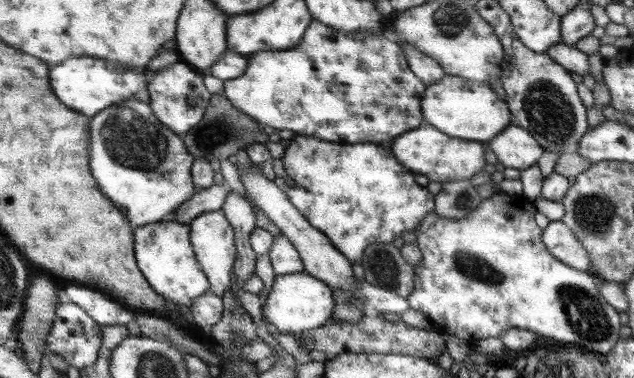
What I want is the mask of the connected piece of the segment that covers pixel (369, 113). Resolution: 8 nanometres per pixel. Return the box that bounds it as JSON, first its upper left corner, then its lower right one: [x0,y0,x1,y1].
[224,20,426,143]

